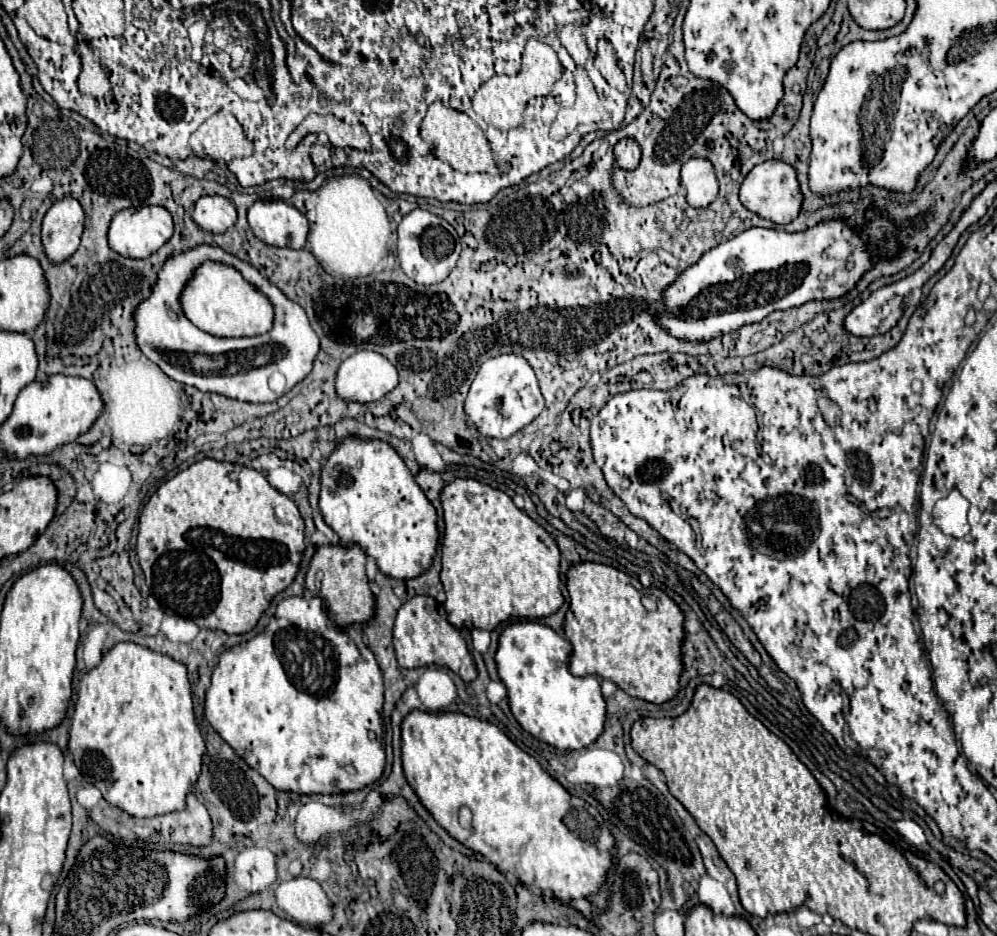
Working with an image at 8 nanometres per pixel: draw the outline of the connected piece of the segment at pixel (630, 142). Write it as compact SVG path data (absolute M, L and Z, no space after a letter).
M623 138L623 140L619 140L619 144L615 144L613 156L615 156L615 162L619 168L635 170L639 166L641 148L637 146L637 142L633 138Z

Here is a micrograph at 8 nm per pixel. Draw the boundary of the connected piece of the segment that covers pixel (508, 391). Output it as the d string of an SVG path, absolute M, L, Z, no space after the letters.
M503 354L489 358L477 372L467 398L465 398L465 416L467 424L475 426L481 436L487 438L509 438L535 420L543 410L543 396L533 368L523 360L523 356Z

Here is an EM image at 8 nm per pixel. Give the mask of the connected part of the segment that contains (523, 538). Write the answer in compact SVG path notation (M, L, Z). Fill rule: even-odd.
M457 478L449 486L443 488L441 504L443 504L443 512L445 512L445 536L443 536L443 544L441 544L441 552L443 552L441 582L443 582L445 594L447 594L445 608L447 608L447 616L449 616L451 626L455 626L455 628L481 628L481 630L491 632L503 622L509 622L515 618L529 618L529 620L545 618L561 608L563 594L561 594L561 580L559 580L559 548L557 548L555 540L535 520L531 520L523 510L519 510L505 492L493 490L491 486L481 484L477 480L471 480L471 478Z

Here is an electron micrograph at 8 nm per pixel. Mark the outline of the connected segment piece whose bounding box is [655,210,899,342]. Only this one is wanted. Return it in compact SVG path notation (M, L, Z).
M867 210L867 228L861 234L851 232L851 228L843 220L831 220L795 234L771 228L749 228L707 250L695 264L679 272L677 280L661 292L663 312L655 314L655 322L677 340L709 342L721 334L735 332L745 324L761 322L775 310L801 306L809 300L839 298L849 292L857 284L857 280L871 268L871 258L865 252L865 244L875 242L889 256L895 256L899 250L899 242L895 238L897 232L899 228L875 210Z

